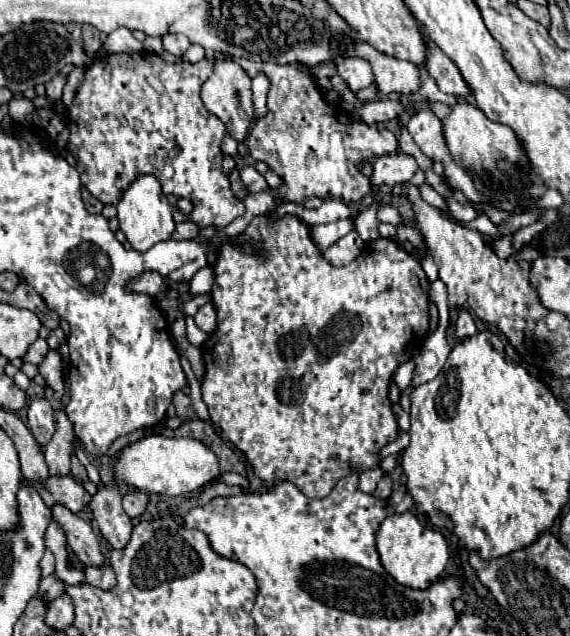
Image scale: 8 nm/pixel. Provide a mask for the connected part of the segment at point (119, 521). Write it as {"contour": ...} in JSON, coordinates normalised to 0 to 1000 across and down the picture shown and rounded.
{"contour":[[[174,761],[170,774],[160,780],[156,799],[174,824],[181,846],[205,865],[219,862],[230,846],[233,824],[230,824],[230,814],[212,799],[212,777],[205,764]]]}

